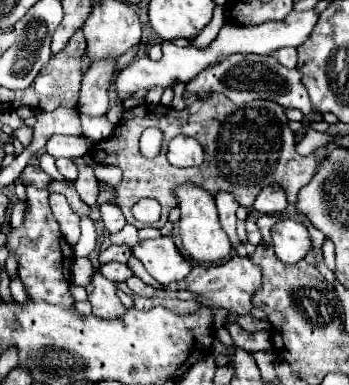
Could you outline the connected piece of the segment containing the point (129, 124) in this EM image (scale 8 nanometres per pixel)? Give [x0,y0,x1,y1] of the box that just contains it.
[90,94,318,228]

